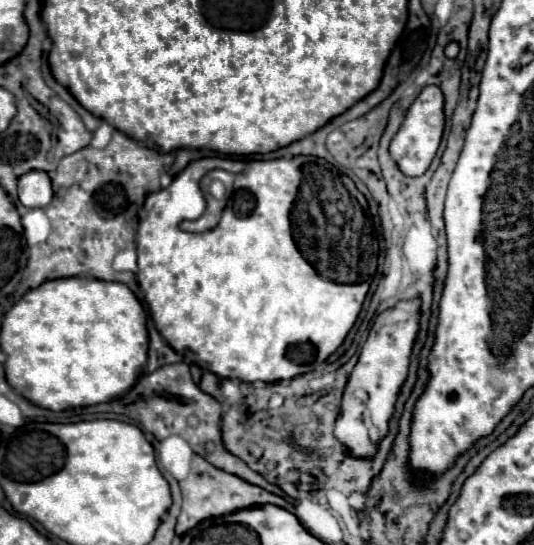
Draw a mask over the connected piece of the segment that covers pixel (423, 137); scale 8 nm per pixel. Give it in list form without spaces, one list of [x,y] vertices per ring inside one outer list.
[[[427,85],[419,97],[413,101],[413,105],[407,111],[407,117],[399,129],[399,133],[393,137],[391,141],[391,157],[395,159],[395,163],[399,165],[399,169],[409,175],[423,175],[425,169],[429,167],[431,159],[435,157],[439,143],[441,143],[441,135],[443,135],[443,125],[445,125],[445,117],[443,117],[443,93],[437,85]]]

